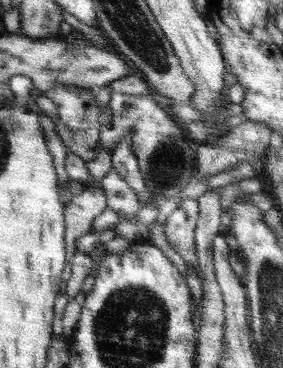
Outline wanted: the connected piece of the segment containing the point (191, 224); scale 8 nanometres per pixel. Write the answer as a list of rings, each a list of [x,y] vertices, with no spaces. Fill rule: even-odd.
[[[188,197],[182,199],[180,207],[168,217],[166,224],[164,224],[164,229],[166,239],[172,245],[172,249],[182,256],[185,262],[189,262],[189,266],[196,269],[201,280],[195,248],[195,230],[199,219],[200,208],[198,201]]]

